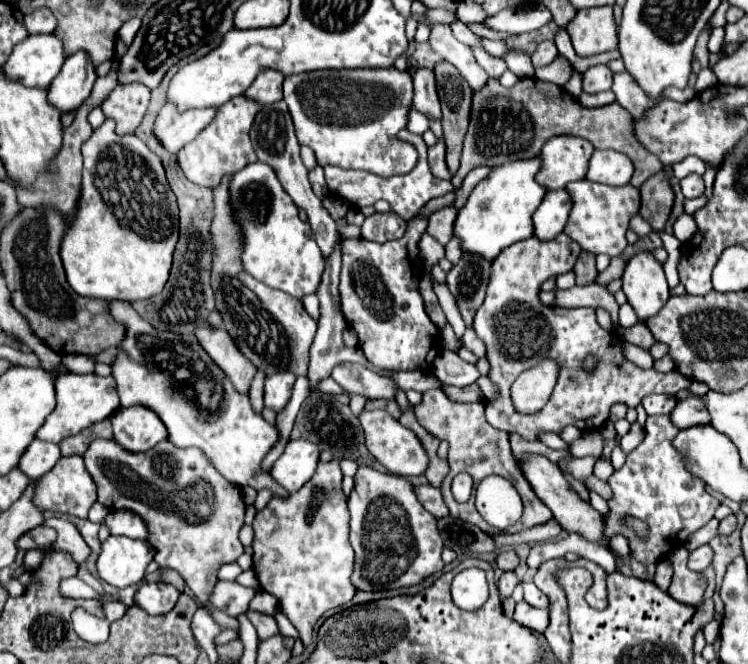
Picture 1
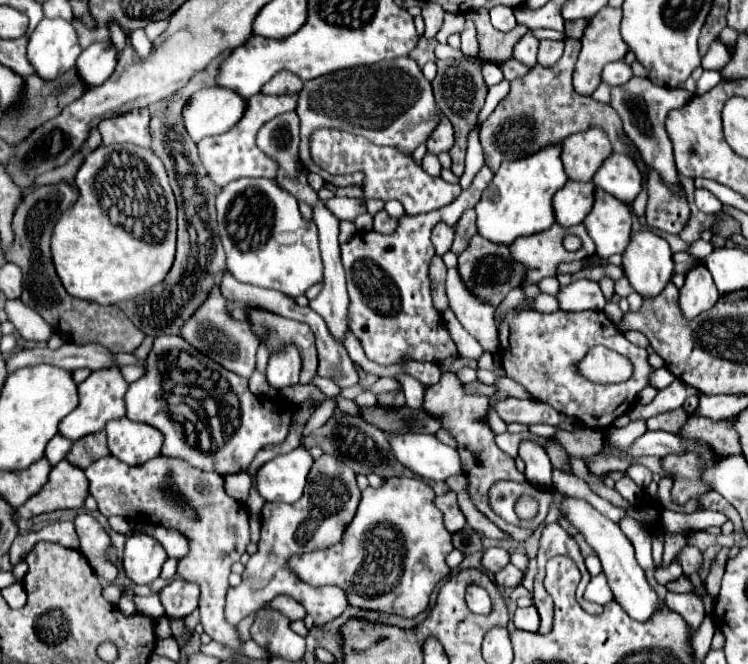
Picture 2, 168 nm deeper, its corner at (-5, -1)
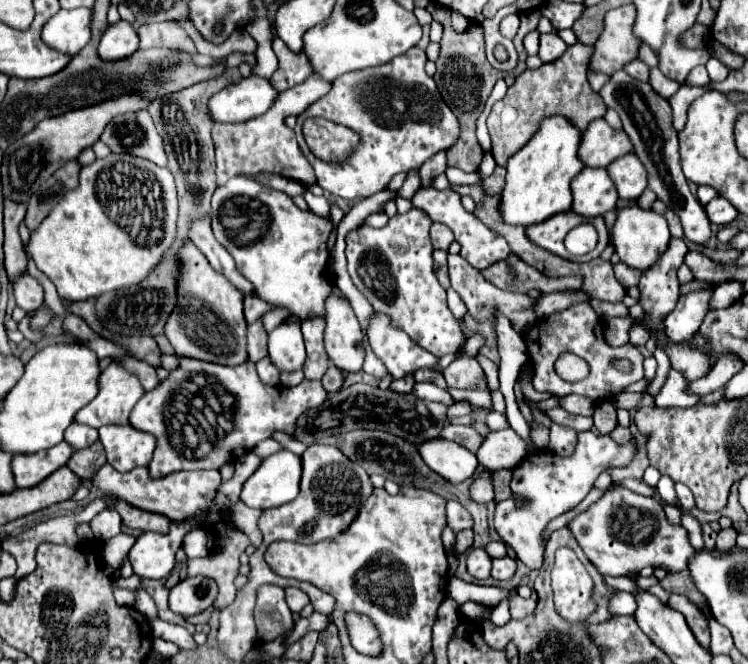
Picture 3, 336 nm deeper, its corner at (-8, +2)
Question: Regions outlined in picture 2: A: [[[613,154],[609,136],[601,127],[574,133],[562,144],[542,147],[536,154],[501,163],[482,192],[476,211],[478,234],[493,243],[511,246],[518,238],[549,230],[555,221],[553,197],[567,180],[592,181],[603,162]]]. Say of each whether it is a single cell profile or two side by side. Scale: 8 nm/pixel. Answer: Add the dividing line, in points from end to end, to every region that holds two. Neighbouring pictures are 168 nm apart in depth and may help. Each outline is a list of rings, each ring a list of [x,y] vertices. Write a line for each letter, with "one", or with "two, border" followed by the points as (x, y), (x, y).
A: two, border (562, 144), (560, 159), (569, 179)

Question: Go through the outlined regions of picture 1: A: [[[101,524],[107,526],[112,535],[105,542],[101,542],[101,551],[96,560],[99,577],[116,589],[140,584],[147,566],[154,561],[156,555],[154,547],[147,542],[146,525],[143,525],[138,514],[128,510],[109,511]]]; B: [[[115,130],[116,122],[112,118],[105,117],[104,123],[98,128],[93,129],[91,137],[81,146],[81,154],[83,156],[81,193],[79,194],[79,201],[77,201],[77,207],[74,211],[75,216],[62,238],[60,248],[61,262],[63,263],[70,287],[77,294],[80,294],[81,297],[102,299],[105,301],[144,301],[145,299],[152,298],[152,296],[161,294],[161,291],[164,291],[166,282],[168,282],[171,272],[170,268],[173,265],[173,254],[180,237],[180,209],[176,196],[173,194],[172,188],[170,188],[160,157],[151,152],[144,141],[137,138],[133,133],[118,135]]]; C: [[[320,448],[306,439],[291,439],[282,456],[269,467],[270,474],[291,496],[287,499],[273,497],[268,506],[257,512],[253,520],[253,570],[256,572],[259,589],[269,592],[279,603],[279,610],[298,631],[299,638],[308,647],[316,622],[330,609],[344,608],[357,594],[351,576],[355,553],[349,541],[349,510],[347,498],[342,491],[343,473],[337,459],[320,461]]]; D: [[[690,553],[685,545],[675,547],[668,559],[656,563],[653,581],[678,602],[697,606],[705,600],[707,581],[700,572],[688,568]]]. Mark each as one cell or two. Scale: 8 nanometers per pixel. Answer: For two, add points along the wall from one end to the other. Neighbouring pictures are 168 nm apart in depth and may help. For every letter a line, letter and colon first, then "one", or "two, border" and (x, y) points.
A: two, border (112, 535), (121, 534), (146, 540)
B: one
C: two, border (320, 462), (317, 464), (313, 475), (301, 487), (291, 493)
D: two, border (668, 559), (672, 568), (672, 575), (667, 590)

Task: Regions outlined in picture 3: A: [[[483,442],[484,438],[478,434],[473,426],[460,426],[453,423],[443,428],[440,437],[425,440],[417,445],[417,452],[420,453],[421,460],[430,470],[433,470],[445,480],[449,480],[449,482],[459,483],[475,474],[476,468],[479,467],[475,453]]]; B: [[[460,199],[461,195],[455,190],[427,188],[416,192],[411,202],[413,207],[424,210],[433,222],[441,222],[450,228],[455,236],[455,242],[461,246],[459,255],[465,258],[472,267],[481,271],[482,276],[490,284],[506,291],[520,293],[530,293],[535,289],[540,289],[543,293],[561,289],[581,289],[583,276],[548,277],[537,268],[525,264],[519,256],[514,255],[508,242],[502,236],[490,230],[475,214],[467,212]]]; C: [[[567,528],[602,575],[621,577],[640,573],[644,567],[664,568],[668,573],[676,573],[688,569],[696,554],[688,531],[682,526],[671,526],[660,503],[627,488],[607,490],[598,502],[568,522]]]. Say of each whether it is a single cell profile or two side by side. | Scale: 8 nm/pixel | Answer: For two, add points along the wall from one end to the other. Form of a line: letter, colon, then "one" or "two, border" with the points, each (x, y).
A: two, border (440, 437), (455, 441), (474, 453)
B: two, border (512, 253), (496, 261), (480, 270)
C: one

